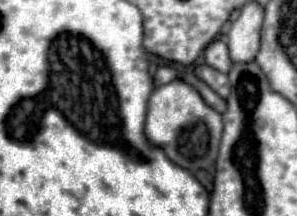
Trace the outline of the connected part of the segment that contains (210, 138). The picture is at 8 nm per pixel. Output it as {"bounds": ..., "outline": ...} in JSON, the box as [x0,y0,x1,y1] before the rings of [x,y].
{"bounds":[144,81,222,173],"outline":[[[172,81],[154,89],[148,101],[144,131],[148,141],[162,147],[176,165],[192,173],[198,169],[212,171],[222,137],[222,115],[208,107],[194,87],[182,81]]]}

